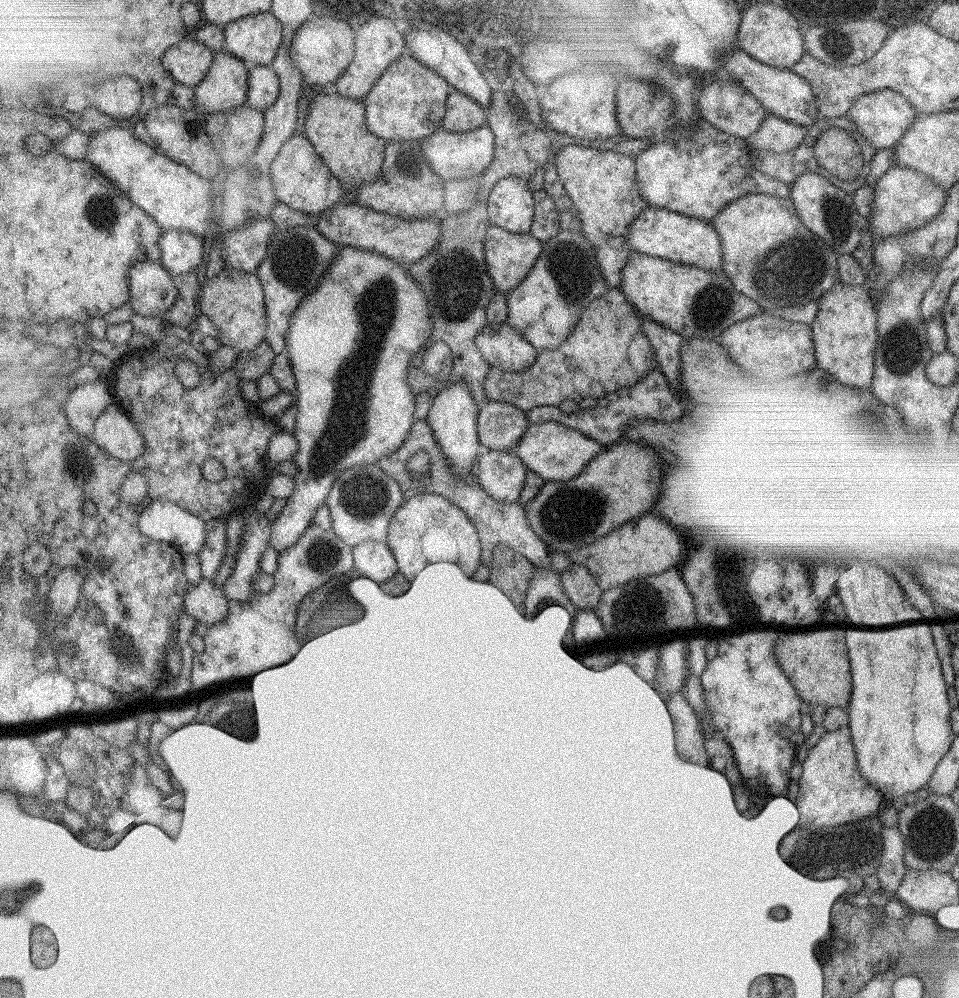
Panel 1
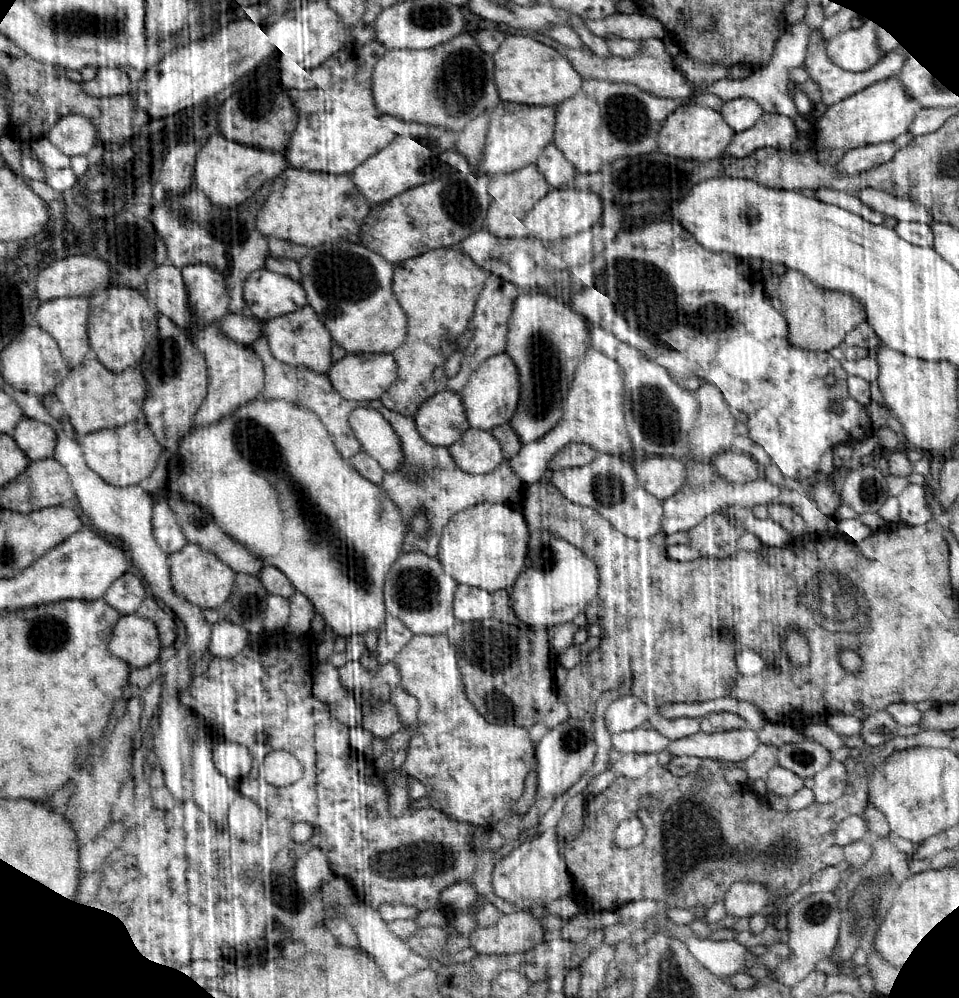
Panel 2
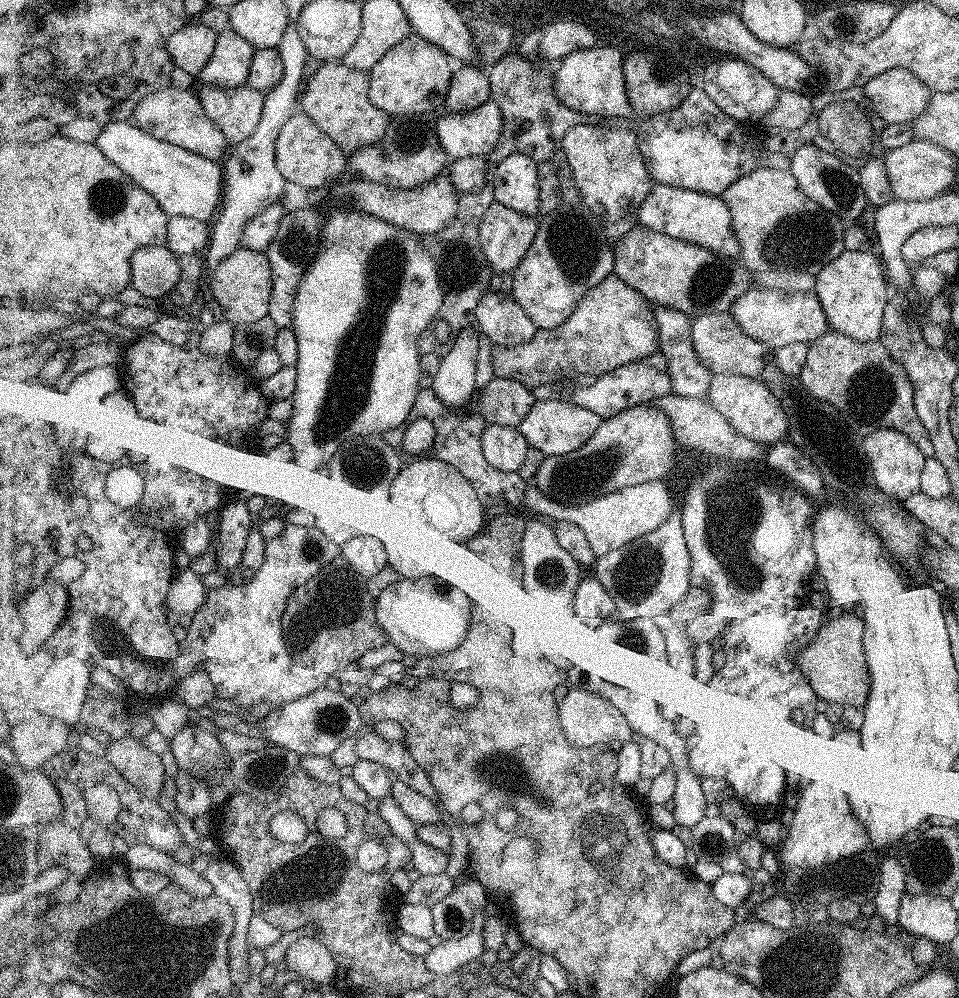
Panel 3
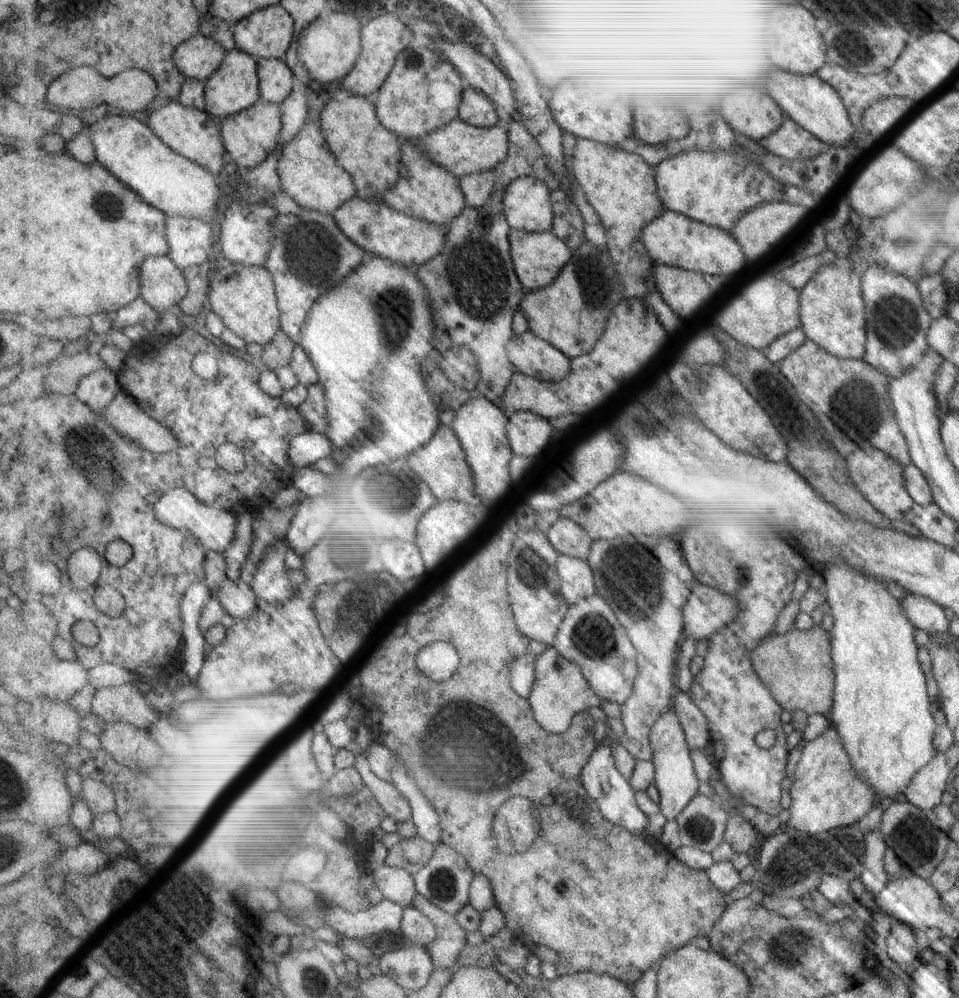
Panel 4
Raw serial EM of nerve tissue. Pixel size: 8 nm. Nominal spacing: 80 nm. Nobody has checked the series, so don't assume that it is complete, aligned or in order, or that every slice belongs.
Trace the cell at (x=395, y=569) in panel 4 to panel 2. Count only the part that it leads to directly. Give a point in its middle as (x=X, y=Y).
(x=471, y=601)

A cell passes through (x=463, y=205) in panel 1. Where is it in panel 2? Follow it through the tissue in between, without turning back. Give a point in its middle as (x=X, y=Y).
(x=242, y=328)

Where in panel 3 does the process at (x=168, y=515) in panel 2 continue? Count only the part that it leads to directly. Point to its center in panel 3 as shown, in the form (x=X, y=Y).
(x=260, y=234)

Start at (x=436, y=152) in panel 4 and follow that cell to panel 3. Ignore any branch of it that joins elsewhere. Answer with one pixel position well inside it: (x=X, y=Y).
(x=474, y=135)

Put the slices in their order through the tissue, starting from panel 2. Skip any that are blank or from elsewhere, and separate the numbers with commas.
2, 3, 1, 4

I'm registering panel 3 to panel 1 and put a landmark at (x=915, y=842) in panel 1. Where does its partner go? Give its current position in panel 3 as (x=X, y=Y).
(x=911, y=873)

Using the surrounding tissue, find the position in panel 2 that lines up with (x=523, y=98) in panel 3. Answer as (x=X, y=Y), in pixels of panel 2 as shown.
(x=199, y=246)

